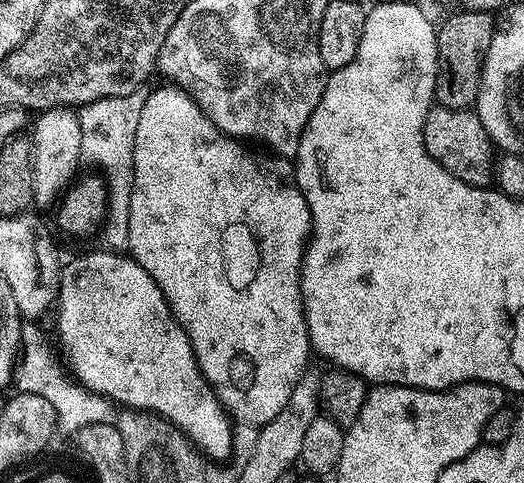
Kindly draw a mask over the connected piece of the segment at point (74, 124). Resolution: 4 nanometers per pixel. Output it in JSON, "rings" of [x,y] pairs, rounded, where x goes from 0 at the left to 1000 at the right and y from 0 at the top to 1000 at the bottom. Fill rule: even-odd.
{"rings":[[[92,222],[67,246],[73,248],[67,255],[63,248],[61,255],[61,271],[65,263],[61,383],[65,422],[76,435],[95,427],[101,431],[120,398],[135,385],[143,364],[151,360],[147,354],[149,337],[153,340],[156,329],[156,302],[153,300],[153,251],[143,224]]]}

